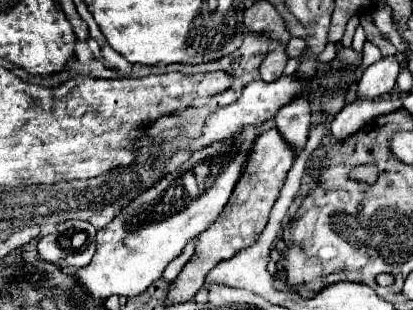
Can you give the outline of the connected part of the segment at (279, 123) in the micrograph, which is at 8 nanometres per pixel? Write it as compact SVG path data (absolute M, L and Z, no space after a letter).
M298 95L288 105L280 107L274 117L276 129L284 135L286 141L300 153L306 145L310 131L310 101L306 95Z

